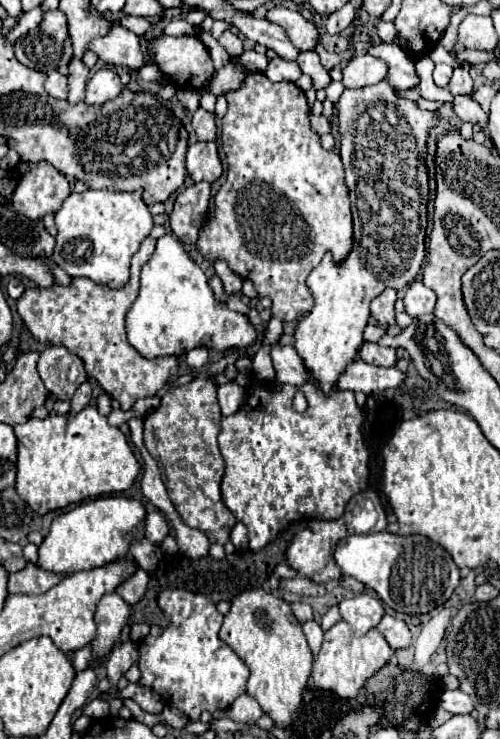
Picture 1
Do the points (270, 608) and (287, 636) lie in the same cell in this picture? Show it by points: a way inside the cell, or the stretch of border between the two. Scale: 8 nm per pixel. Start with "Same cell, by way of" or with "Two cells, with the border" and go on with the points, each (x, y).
Same cell, by way of (283, 622)

